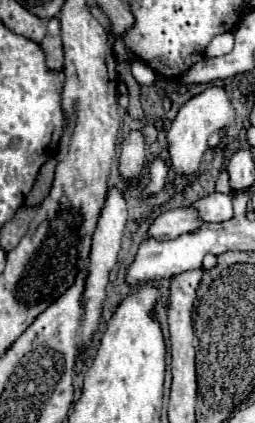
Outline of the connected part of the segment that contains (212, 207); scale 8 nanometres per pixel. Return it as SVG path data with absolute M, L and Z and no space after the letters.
M212 193L212 195L206 195L202 199L196 199L192 203L192 207L198 211L198 217L204 219L204 221L214 221L214 223L220 223L220 221L226 221L234 215L232 211L232 201L230 201L229 195L224 193Z

